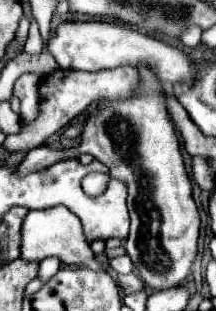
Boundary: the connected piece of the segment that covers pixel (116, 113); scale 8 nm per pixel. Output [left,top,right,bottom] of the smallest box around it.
[17,71,199,291]

